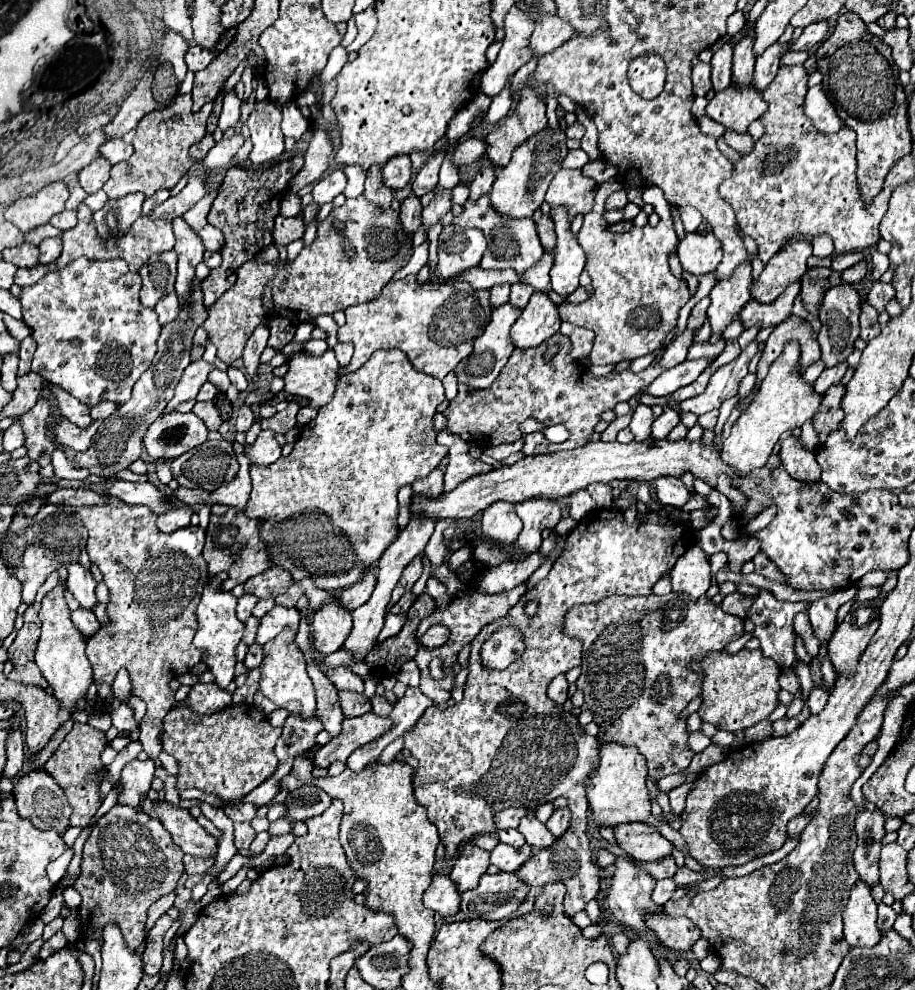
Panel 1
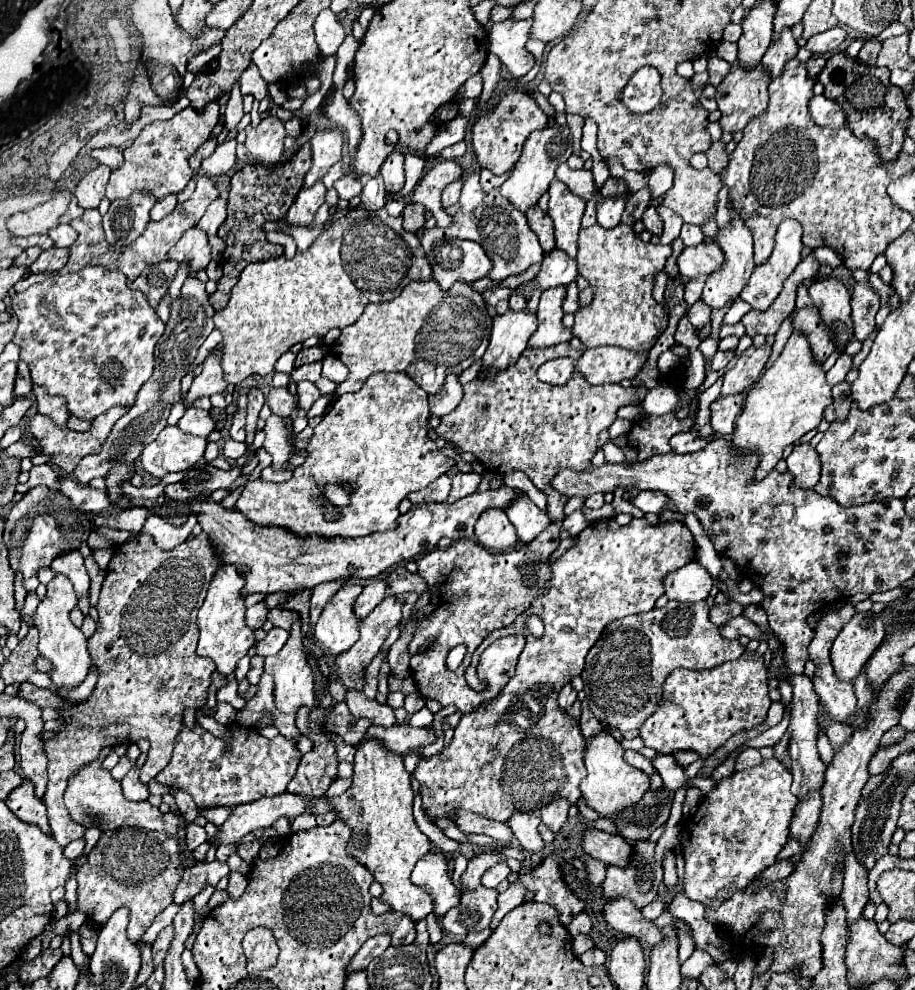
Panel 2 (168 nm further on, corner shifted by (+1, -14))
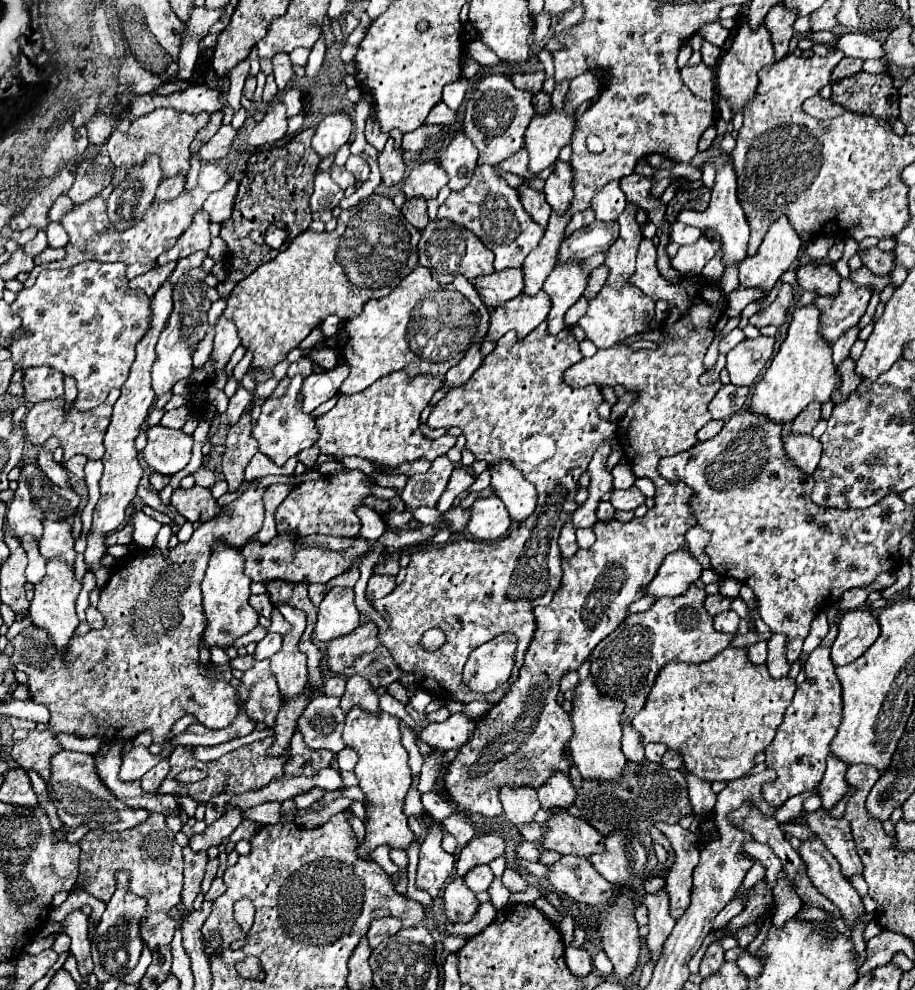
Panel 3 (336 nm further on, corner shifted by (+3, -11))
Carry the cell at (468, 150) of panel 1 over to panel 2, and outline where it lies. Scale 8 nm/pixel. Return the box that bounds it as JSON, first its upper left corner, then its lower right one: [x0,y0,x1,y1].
[411,160,463,228]

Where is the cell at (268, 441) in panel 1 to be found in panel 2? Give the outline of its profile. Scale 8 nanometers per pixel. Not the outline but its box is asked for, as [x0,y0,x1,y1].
[263,416,291,470]

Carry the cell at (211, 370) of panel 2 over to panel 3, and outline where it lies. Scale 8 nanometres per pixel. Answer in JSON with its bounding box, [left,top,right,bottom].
[211,317,241,373]

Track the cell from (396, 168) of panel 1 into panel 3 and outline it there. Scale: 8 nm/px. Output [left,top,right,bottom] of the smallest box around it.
[379,139,405,187]

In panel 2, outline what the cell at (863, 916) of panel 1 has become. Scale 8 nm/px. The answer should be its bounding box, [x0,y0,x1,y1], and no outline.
[841,854,869,928]

